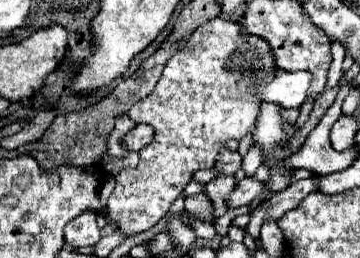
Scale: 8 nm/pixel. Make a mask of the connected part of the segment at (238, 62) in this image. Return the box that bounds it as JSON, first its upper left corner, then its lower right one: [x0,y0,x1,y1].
[105,17,277,237]

